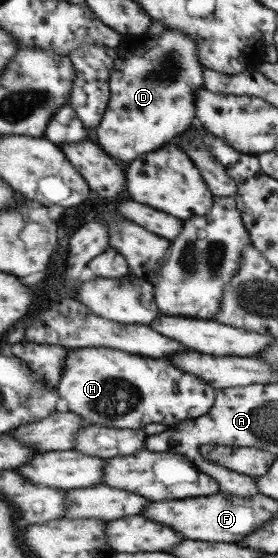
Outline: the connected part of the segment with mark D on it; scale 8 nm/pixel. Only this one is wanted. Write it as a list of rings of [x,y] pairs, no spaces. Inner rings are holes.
[[[167,29],[162,35],[150,37],[142,35],[140,37],[134,35],[124,35],[123,43],[117,49],[118,56],[115,58],[114,71],[111,77],[111,100],[109,101],[108,109],[104,114],[104,118],[100,126],[96,128],[98,145],[103,147],[104,152],[108,153],[116,161],[132,161],[134,162],[138,157],[151,152],[156,152],[158,149],[163,148],[167,144],[175,143],[182,133],[190,129],[198,119],[198,95],[199,89],[204,88],[206,85],[204,72],[206,69],[203,67],[202,62],[199,61],[199,45],[187,33],[178,33],[174,29]]]

